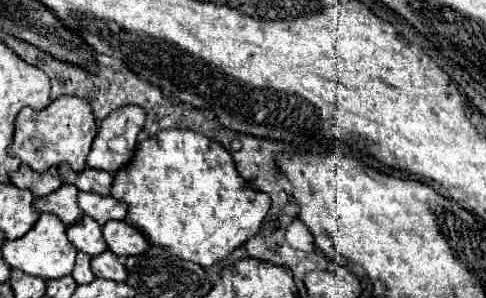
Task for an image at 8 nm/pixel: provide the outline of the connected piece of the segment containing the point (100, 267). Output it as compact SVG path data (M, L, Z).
M102 252L98 256L92 258L92 272L98 278L108 278L108 280L116 280L116 282L124 282L126 280L126 268L120 262L120 258L112 252Z

